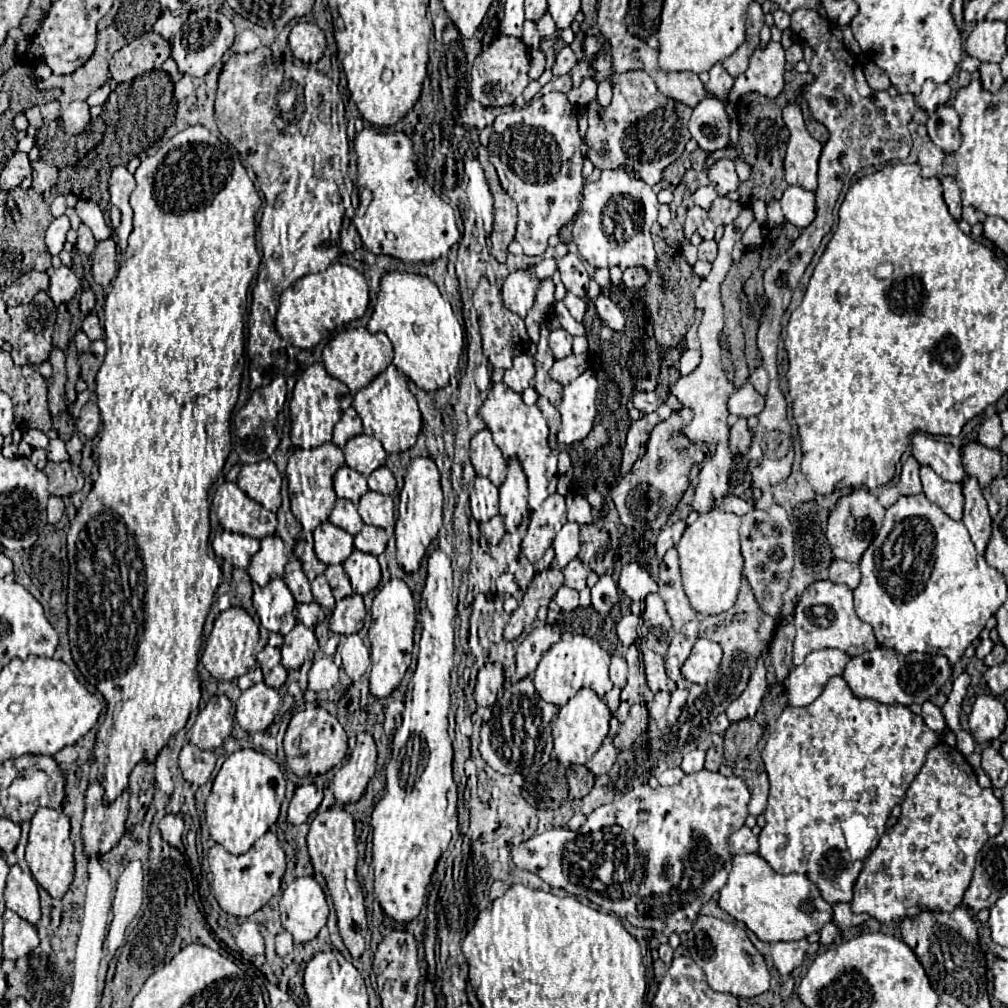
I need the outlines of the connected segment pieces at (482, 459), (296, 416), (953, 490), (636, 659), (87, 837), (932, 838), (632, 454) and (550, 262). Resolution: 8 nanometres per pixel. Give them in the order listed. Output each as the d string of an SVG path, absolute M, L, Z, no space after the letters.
M487 428L471 438L469 456L471 456L477 476L489 478L495 486L503 484L503 480L507 476L507 462L503 460L503 454L501 454L499 446L495 446Z
M323 364L309 366L303 376L297 380L293 398L289 402L289 416L291 416L291 442L296 448L311 449L331 442L333 438L333 426L339 422L343 410L351 406L353 398L349 394L349 388L339 382L337 378L329 376L323 368Z
M921 466L921 482L923 482L923 494L933 504L937 504L953 520L961 520L963 516L963 492L961 492L963 486L961 484L943 480L929 466Z
M631 646L625 654L625 660L627 660L627 666L629 666L629 674L627 674L627 684L621 690L620 705L616 712L620 723L626 720L629 709L633 704L647 705L654 698L654 693L649 690L649 686L645 682L641 652L635 646Z
M95 780L85 792L83 844L85 854L107 854L125 834L125 820L129 812L129 790L117 796L111 804L103 802L103 788Z
M949 744L933 746L921 772L915 776L905 794L897 824L885 830L877 848L863 864L863 870L853 886L851 910L865 912L883 924L913 918L923 910L953 912L961 906L963 894L971 882L977 852L991 836L997 836L1001 832L1003 822L1005 814L1001 802L993 796L991 788L981 788L977 784L975 772L965 756Z
M657 412L643 415L633 421L626 435L625 448L623 448L623 464L621 476L625 476L635 464L635 460L645 452L645 444L649 440L651 430L659 423Z
M543 258L543 260L533 268L533 272L535 272L535 276L537 276L539 280L553 276L555 270L557 270L557 262L555 262L553 258Z

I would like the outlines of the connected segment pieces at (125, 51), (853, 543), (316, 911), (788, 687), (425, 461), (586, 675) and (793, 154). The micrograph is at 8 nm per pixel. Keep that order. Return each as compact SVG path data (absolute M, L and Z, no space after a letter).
M151 30L117 50L109 62L109 72L117 84L131 82L139 74L161 68L169 56L171 44Z
M861 488L861 490L855 490L853 494L849 494L849 496L843 496L837 502L835 510L831 512L827 532L825 532L833 556L847 560L847 562L859 562L863 552L867 550L867 546L873 542L875 534L879 532L883 514L885 514L885 508L879 504L877 496L871 494L869 490Z
M313 876L293 880L279 900L279 910L281 926L291 932L295 944L313 940L329 916L325 892Z
M823 648L811 652L801 666L793 666L785 680L785 694L791 706L809 706L825 688L831 676L843 674L849 656L841 650Z
M415 458L407 470L405 486L399 494L399 518L395 524L395 538L397 538L397 562L405 572L417 572L421 560L425 556L427 546L437 536L443 516L441 516L441 484L439 484L439 470L431 458Z
M567 634L561 638L561 642L553 644L543 660L539 662L535 674L533 674L535 688L539 696L545 702L553 702L557 706L565 706L565 702L579 690L579 688L593 688L601 698L613 688L613 682L609 680L609 654L589 636L583 634Z
M787 104L783 120L791 132L785 154L785 180L789 186L801 186L805 190L817 188L817 162L821 144L807 132L801 108Z

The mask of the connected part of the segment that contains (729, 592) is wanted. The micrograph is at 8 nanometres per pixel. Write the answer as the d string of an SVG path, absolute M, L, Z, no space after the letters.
M711 510L701 514L693 524L689 524L675 546L679 552L683 588L691 606L703 616L715 616L727 612L741 588L744 560L739 552L739 526L741 518L735 514L725 514Z

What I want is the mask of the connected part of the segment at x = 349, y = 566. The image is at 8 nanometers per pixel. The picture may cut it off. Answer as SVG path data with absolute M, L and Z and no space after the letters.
M355 550L345 562L345 572L349 574L351 586L357 594L367 594L371 590L375 590L381 582L381 570L379 570L379 562L373 554L365 554Z

